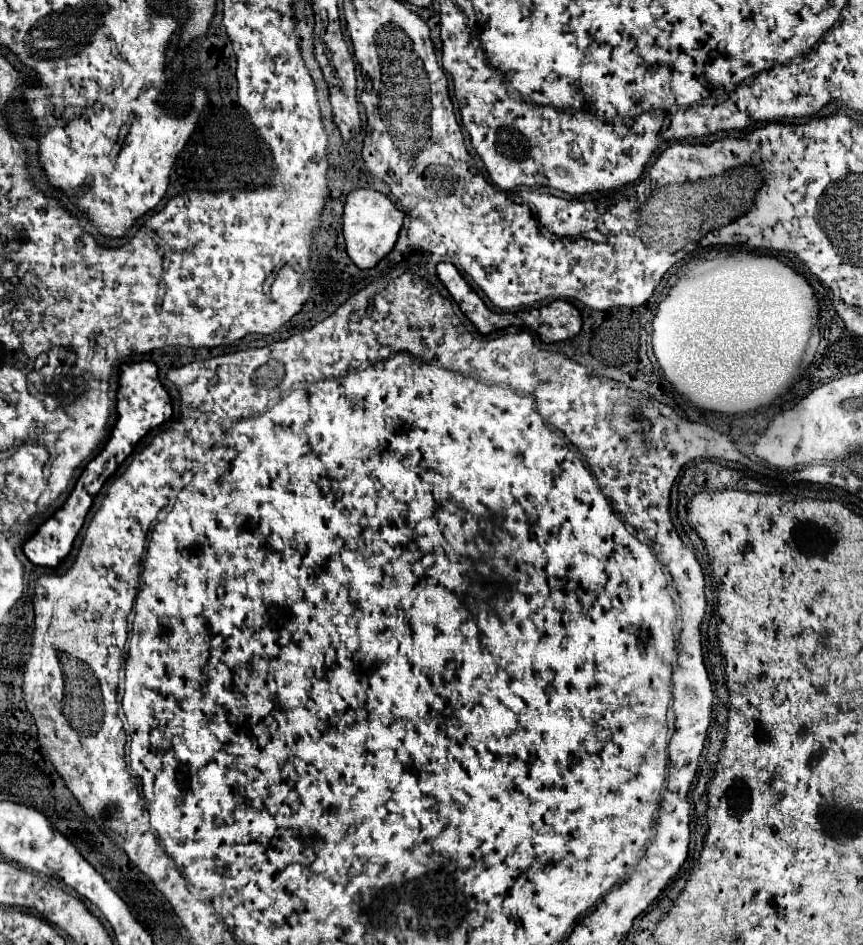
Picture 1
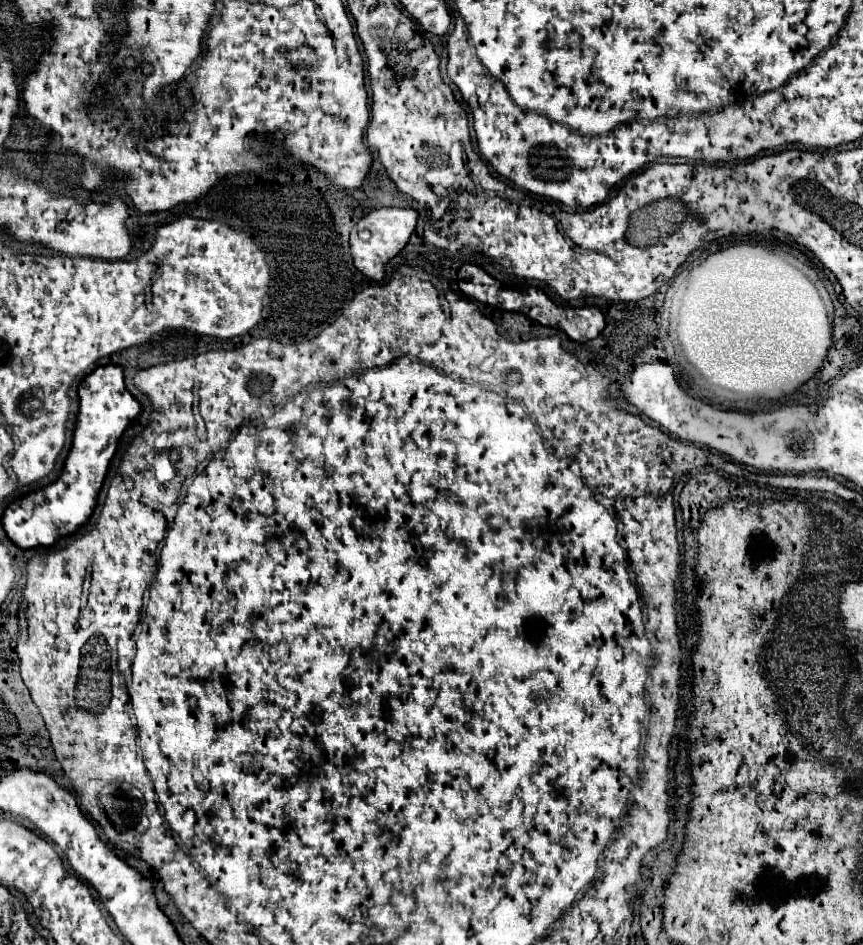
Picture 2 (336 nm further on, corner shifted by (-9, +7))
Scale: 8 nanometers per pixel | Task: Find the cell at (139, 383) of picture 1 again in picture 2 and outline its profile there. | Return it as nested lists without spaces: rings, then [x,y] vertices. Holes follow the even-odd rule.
[[[100,366],[78,388],[80,414],[74,430],[70,456],[66,458],[62,476],[44,490],[32,492],[12,502],[2,518],[8,538],[20,548],[52,546],[60,538],[74,534],[94,512],[96,496],[116,454],[122,434],[142,414],[142,404],[128,392],[122,366]]]

